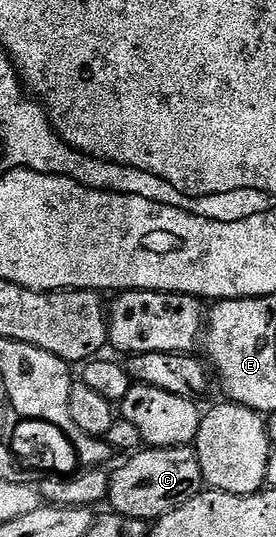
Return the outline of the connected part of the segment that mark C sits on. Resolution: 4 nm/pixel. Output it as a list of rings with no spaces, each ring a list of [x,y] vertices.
[[[192,446],[187,447],[150,447],[142,449],[126,458],[125,464],[109,477],[108,506],[112,510],[127,517],[156,521],[167,513],[179,509],[187,501],[194,499],[201,492],[204,484],[203,473],[200,471],[199,457]]]

